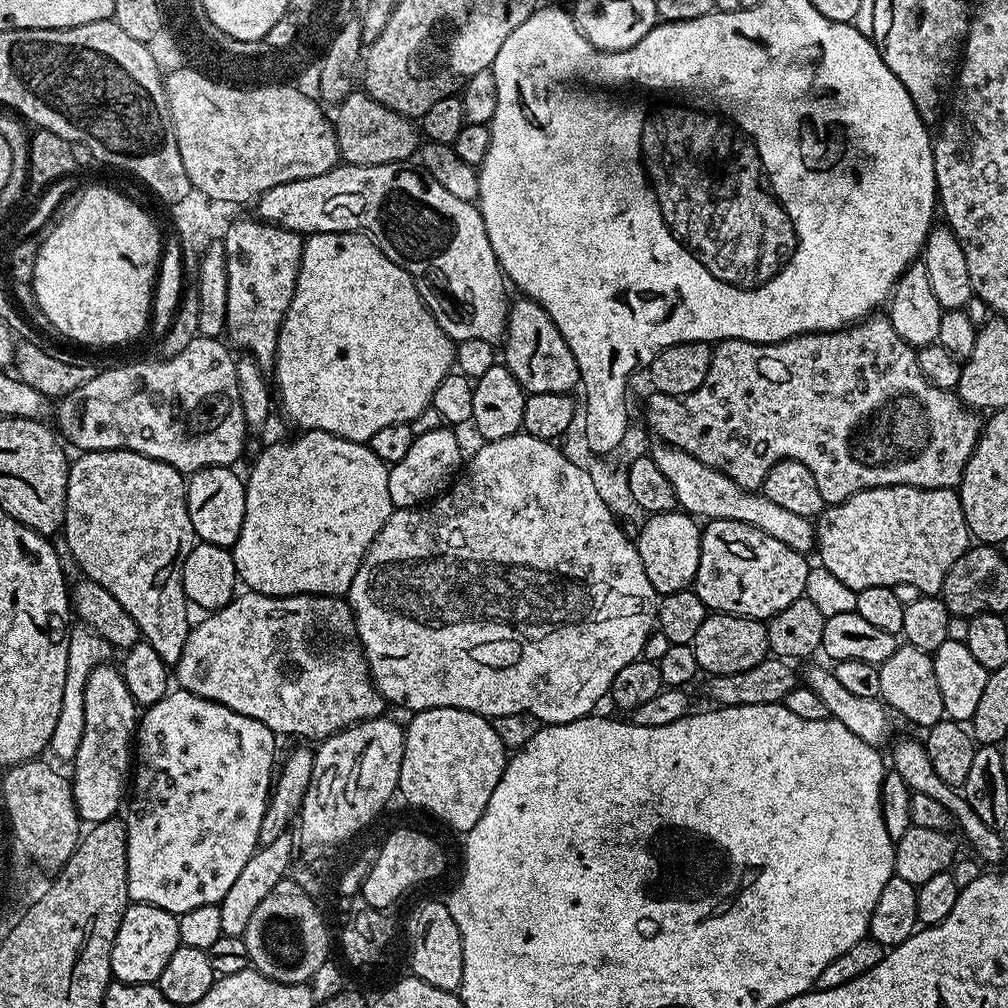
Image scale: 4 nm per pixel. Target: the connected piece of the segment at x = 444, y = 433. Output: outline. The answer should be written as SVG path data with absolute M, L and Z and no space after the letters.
M441 426L415 437L406 458L389 467L388 481L393 509L423 506L441 495L455 481L462 468L462 456L460 460L460 440L452 432L455 431L451 427Z

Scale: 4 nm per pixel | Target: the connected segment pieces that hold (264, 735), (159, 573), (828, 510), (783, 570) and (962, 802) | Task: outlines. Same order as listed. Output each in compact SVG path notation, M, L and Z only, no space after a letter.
M177 687L170 690L154 706L143 709L138 720L134 737L134 779L130 784L130 803L127 805L126 827L126 870L128 871L128 898L137 904L158 906L162 910L179 914L189 912L198 906L207 904L219 905L221 898L234 886L238 874L242 874L242 866L250 862L250 858L258 851L258 830L268 806L270 791L274 783L274 740L276 733L272 732L262 722L254 718L246 718L246 714L238 714L226 706L213 700L196 696L185 688Z
M125 448L86 452L77 457L77 460L71 461L69 470L62 529L68 552L76 559L77 566L84 571L81 573L87 579L98 582L98 586L110 590L110 594L118 598L118 603L134 618L141 637L147 644L154 646L158 658L175 666L178 658L182 658L190 631L190 605L180 585L180 572L193 544L197 543L188 513L185 473L166 462Z
M909 484L867 488L858 494L854 494L850 498L846 498L841 504L827 505L815 521L814 527L816 529L814 548L817 553L820 551L819 563L830 574L834 574L834 578L838 578L838 582L846 582L846 586L853 588L856 593L866 590L870 586L896 588L897 586L901 586L900 584L905 584L908 588L917 588L915 591L920 594L939 593L941 589L943 589L944 579L950 570L950 566L954 566L954 562L958 562L958 558L962 558L962 554L967 552L970 547L968 523L962 510L959 491L957 491L956 488L919 488L918 486L910 486Z
M709 520L700 534L700 561L694 590L712 612L749 616L767 621L769 616L786 610L790 602L804 596L806 574L810 570L805 553L790 550L762 530L746 522Z
M919 739L900 740L896 745L894 744L891 745L891 748L893 747L892 760L890 756L891 771L896 772L902 778L902 782L906 782L906 786L912 789L913 793L924 794L940 802L949 812L955 827L960 827L961 834L968 839L969 846L986 863L992 864L988 866L996 866L996 863L1004 856L1004 840L1000 837L1001 833L997 829L986 826L986 822L982 822L982 818L978 818L978 814L974 814L970 802L966 802L963 791L952 788L946 782L942 782L942 778L938 778L934 766L930 762L930 754L926 754L923 743Z

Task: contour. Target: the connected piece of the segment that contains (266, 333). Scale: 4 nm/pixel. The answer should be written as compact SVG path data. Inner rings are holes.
M237 218L227 230L223 242L227 279L227 339L262 369L271 369L276 363L280 324L294 298L304 240L301 233L279 228L277 224L266 224L259 218Z

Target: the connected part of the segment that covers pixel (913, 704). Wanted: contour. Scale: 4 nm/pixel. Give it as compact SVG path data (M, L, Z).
M901 643L886 658L886 662L878 665L882 690L880 699L897 717L917 724L921 730L932 728L938 721L945 719L942 706L942 689L938 686L938 674L934 674L933 653L918 650L918 646Z

